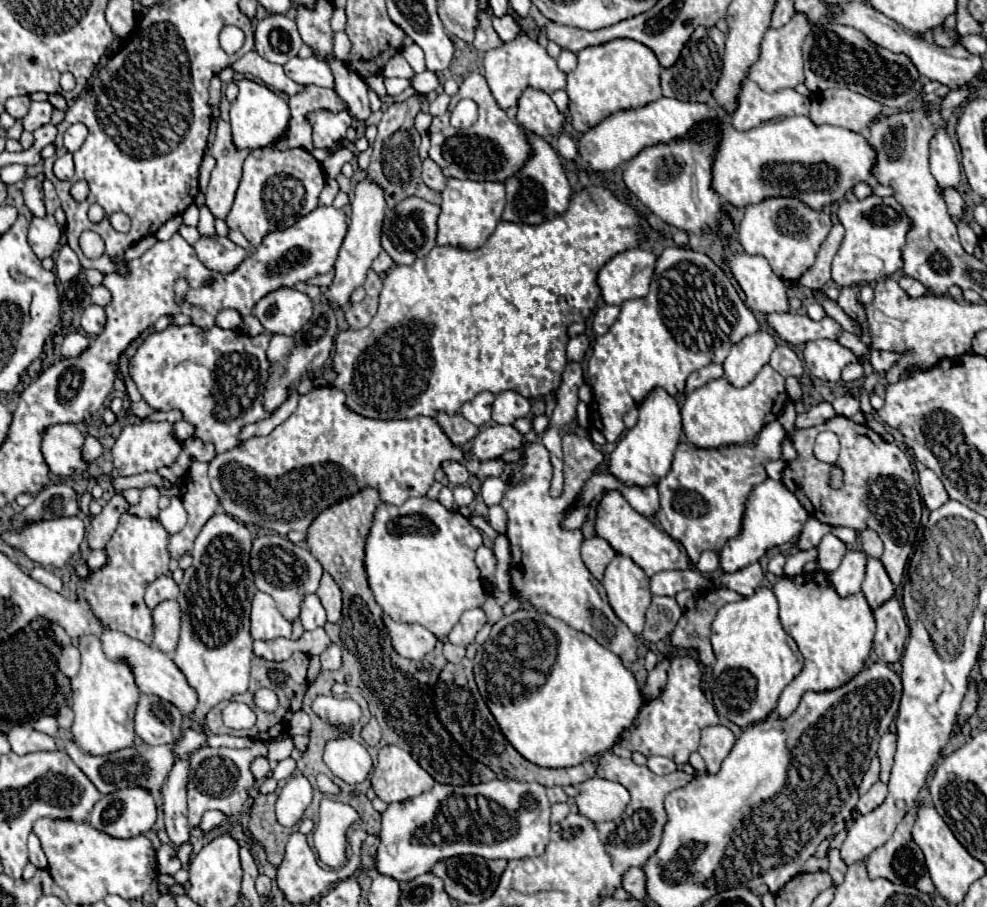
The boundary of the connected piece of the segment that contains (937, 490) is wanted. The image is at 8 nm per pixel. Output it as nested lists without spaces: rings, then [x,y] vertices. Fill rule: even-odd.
[[[924,468],[918,472],[918,476],[920,476],[920,490],[922,490],[920,494],[922,494],[922,500],[928,510],[936,510],[944,502],[948,502],[948,494],[946,494],[940,478],[936,478],[936,474],[932,470]]]

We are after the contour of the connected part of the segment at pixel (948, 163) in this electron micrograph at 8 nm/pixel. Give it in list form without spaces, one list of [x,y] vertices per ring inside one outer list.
[[[940,128],[930,140],[930,170],[940,188],[958,188],[960,184],[960,162],[954,144],[944,128]]]

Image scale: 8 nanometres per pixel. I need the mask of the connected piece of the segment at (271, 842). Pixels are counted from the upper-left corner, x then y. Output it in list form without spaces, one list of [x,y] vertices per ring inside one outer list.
[[[274,794],[256,796],[250,818],[248,818],[248,830],[264,846],[268,862],[272,866],[280,866],[284,858],[284,846],[288,842],[288,836],[296,832],[298,828],[296,826],[284,828],[282,824],[278,824],[276,814],[274,814],[274,802],[276,802]]]

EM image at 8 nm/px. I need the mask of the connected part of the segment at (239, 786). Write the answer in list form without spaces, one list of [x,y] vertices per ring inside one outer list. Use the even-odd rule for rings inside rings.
[[[256,742],[248,750],[232,750],[232,748],[210,748],[204,746],[190,754],[190,782],[188,782],[188,822],[192,828],[198,828],[200,818],[206,810],[220,810],[226,816],[238,814],[250,792],[254,788],[254,776],[250,772],[250,762],[258,754],[266,754],[266,744]]]

